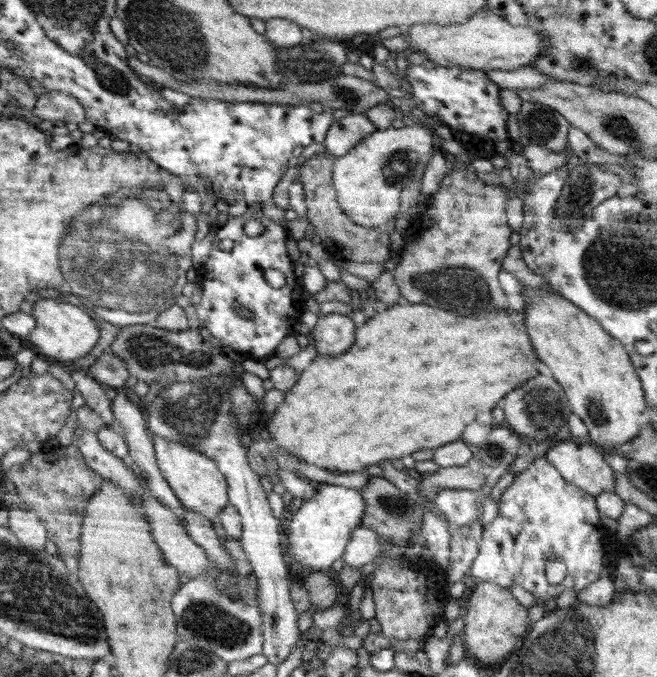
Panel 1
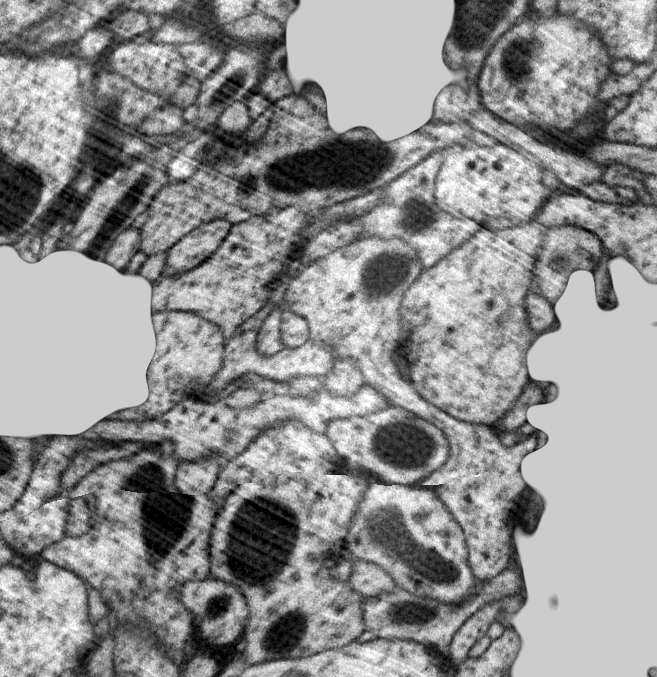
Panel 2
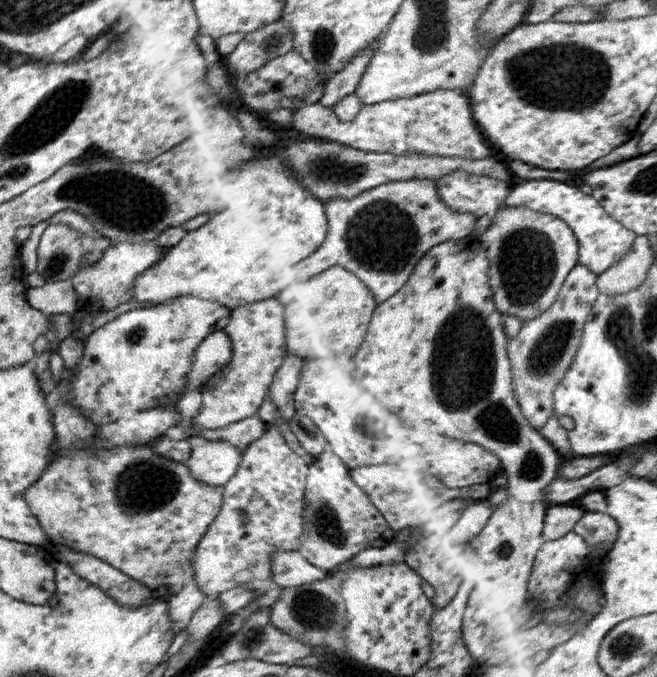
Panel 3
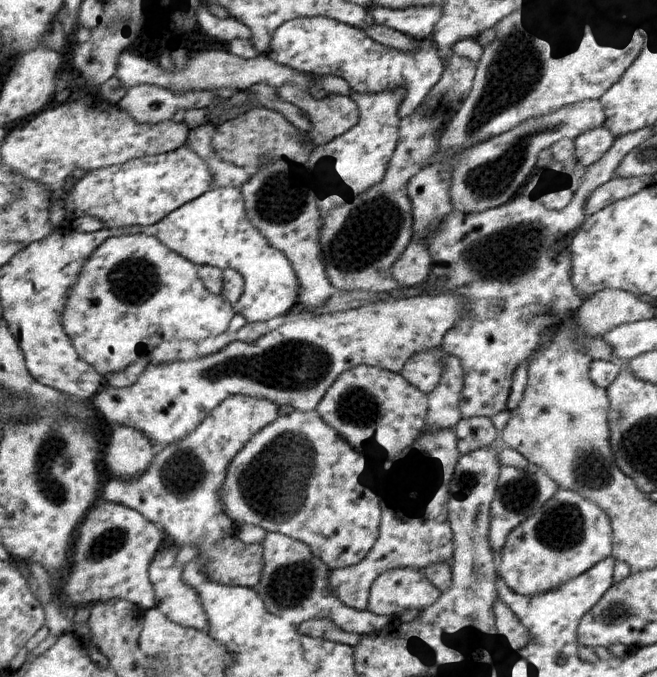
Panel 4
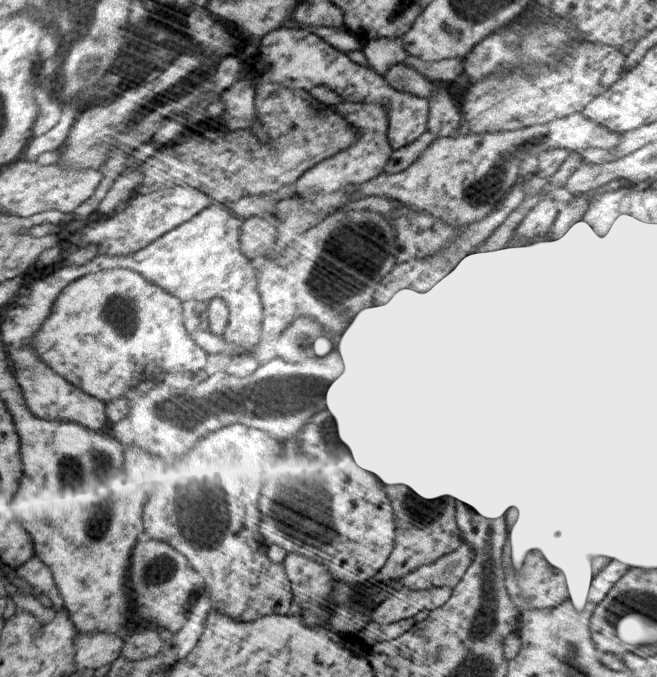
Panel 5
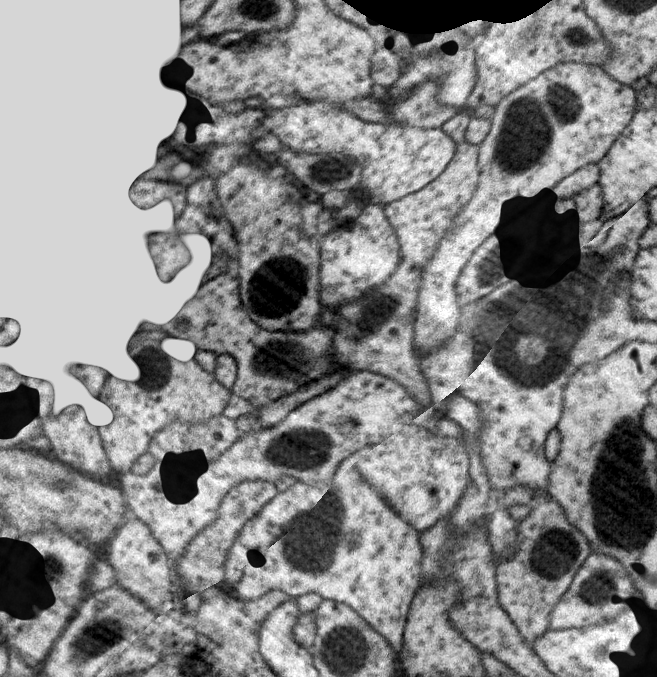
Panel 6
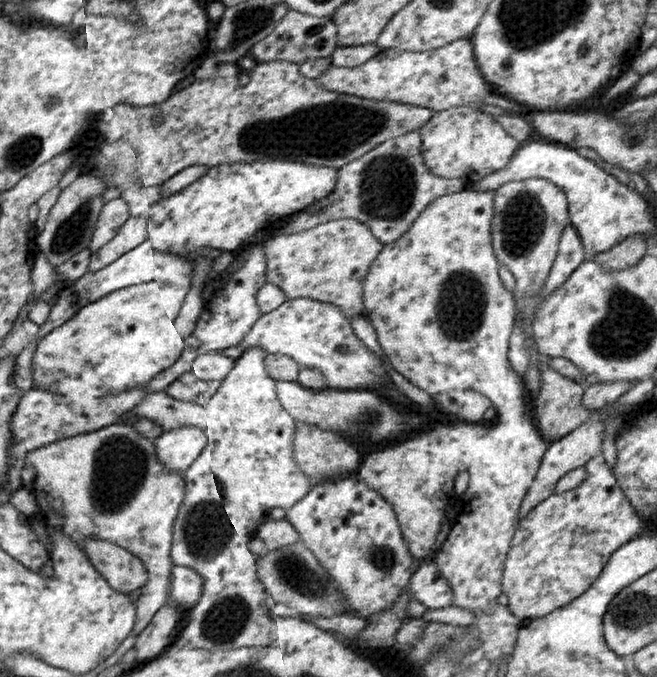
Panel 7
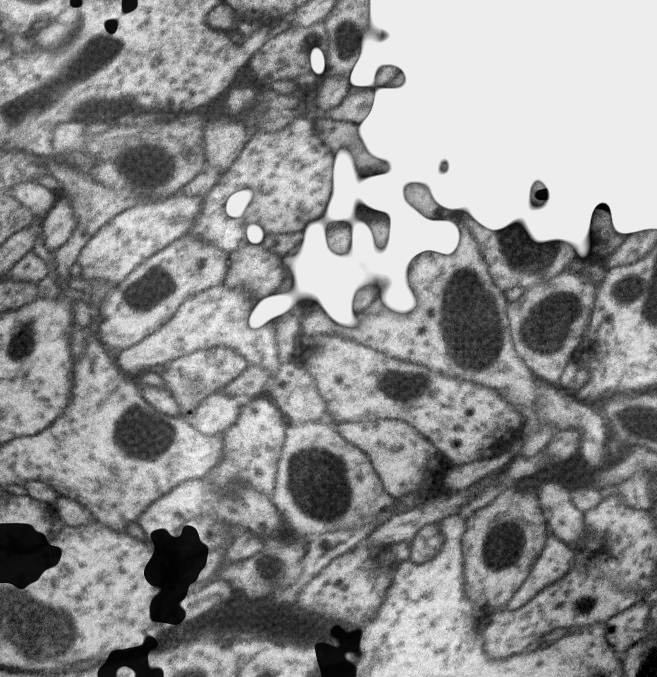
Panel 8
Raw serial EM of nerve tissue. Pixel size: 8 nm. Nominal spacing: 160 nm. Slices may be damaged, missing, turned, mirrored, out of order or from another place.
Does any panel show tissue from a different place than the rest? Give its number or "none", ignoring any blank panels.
1

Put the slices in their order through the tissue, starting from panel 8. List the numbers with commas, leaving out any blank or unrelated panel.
8, 3, 7, 2, 5, 4, 6

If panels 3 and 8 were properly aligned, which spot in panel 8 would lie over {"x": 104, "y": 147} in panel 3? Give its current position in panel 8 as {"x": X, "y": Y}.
{"x": 112, "y": 109}

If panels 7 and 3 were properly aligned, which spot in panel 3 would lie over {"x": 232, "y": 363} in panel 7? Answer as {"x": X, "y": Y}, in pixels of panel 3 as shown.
{"x": 254, "y": 424}

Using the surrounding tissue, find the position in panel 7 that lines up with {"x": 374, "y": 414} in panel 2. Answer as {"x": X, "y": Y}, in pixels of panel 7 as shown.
{"x": 337, "y": 387}

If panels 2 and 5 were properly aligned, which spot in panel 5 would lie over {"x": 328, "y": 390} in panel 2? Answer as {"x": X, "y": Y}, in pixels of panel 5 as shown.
{"x": 279, "y": 381}

